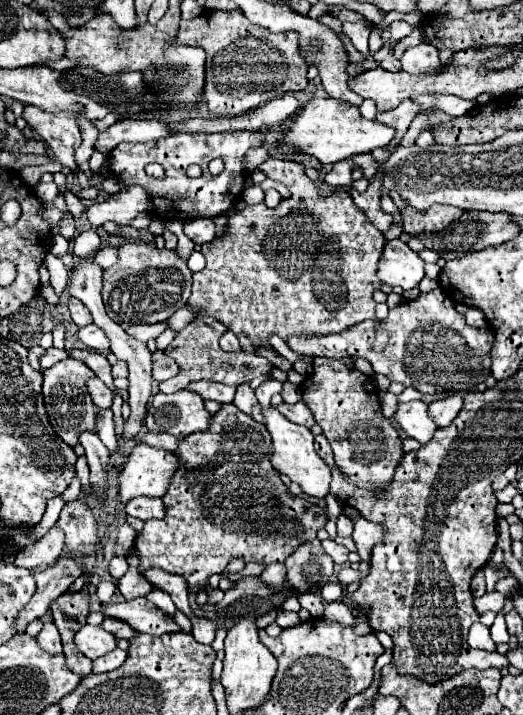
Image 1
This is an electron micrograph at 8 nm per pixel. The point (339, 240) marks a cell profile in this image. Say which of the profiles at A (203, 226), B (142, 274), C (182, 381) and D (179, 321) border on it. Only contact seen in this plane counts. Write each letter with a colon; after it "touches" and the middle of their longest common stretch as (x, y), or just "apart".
A: touches (210, 240)
B: touches (190, 289)
C: touches (212, 318)
D: touches (190, 309)

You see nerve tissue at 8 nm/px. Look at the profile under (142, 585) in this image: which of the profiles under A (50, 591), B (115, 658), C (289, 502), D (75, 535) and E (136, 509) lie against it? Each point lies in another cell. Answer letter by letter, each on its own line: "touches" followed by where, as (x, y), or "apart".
A: apart
B: apart
C: touches (138, 569)
D: apart
E: apart

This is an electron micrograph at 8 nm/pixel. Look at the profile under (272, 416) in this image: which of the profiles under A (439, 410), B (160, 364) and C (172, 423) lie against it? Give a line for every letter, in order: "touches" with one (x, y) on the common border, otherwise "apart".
A: apart
B: apart
C: apart

